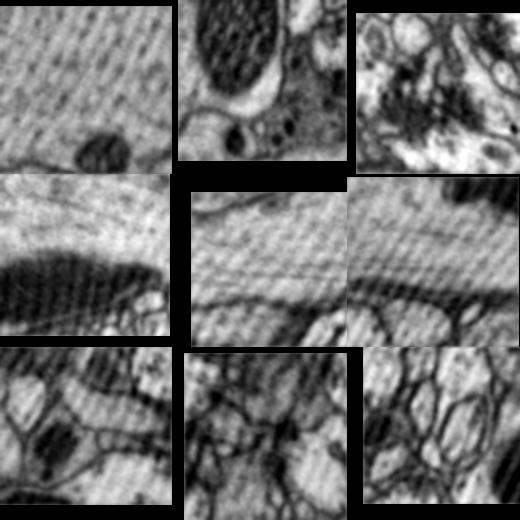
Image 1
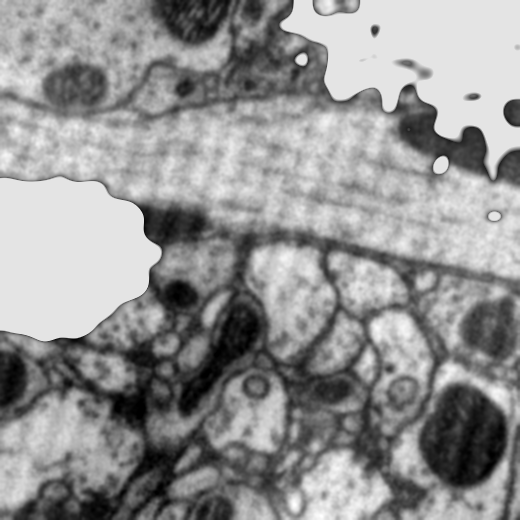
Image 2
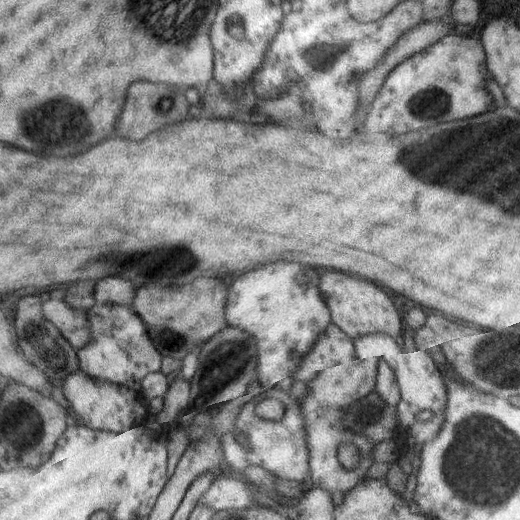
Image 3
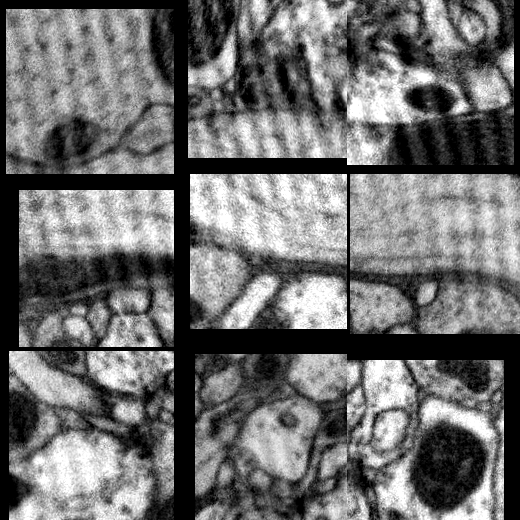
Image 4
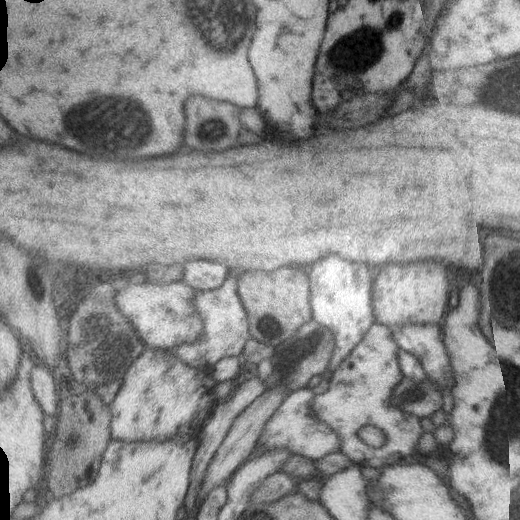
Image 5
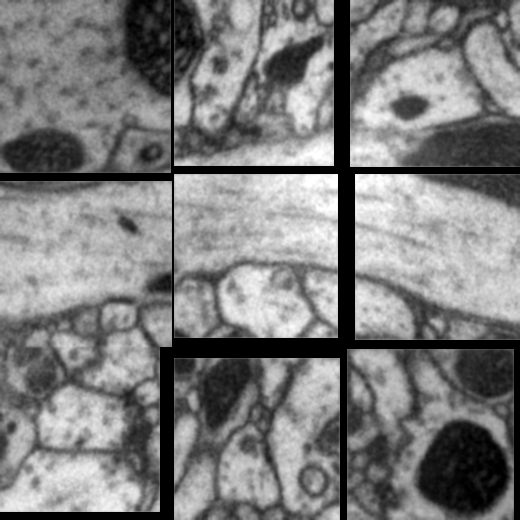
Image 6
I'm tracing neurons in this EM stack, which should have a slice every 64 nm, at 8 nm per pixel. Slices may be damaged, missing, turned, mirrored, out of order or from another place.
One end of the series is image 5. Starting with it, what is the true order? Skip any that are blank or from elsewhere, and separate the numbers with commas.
5, 6, 3, 2, 4, 1

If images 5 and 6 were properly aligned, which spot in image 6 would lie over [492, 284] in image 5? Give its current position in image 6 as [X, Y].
[456, 362]

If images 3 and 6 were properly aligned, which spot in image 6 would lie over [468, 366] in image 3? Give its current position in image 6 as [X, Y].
[452, 377]

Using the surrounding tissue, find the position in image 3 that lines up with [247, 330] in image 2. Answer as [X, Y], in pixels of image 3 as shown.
[229, 367]

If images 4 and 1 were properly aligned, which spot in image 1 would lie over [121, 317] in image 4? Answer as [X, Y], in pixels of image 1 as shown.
[148, 316]

